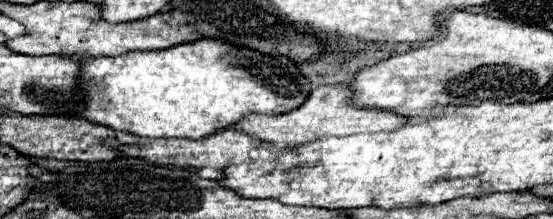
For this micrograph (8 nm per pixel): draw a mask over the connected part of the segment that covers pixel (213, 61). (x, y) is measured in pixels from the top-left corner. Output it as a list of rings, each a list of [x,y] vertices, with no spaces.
[[[199,39],[167,51],[133,51],[119,57],[97,57],[83,61],[81,89],[83,95],[87,95],[85,109],[79,111],[79,117],[83,119],[139,137],[201,139],[239,123],[251,113],[283,115],[301,107],[311,93],[311,81],[293,61],[285,57],[267,57],[253,49],[237,49],[235,45],[219,39]]]

